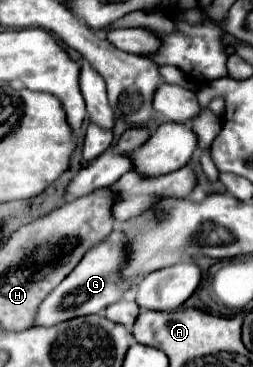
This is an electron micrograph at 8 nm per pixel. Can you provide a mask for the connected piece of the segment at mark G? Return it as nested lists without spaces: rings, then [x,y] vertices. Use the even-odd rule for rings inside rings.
[[[114,229],[112,235],[106,239],[106,243],[100,243],[94,247],[94,251],[88,251],[88,255],[84,255],[84,259],[78,263],[76,271],[72,271],[72,275],[68,275],[68,279],[64,279],[38,307],[34,325],[38,327],[52,327],[56,323],[62,321],[70,321],[74,317],[82,317],[82,315],[92,315],[98,313],[102,309],[106,309],[110,303],[120,301],[120,297],[128,291],[130,283],[122,281],[120,277],[120,269],[126,261],[124,255],[124,235],[120,229]]]

